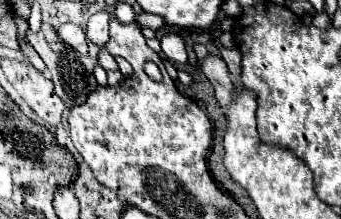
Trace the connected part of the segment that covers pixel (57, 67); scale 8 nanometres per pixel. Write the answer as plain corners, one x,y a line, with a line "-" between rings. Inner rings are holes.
43,22
39,32
31,32
27,30
27,40
31,42
31,46
37,50
37,54
43,58
43,62
47,64
49,72
51,72
51,80
55,84
55,92
57,96
67,104
67,106
77,106
83,104
83,100
87,98
87,94
97,86
97,80
93,76
93,68
97,66
97,56
81,56
79,52
73,52
73,48
69,48
67,44
63,44
59,32
55,26

